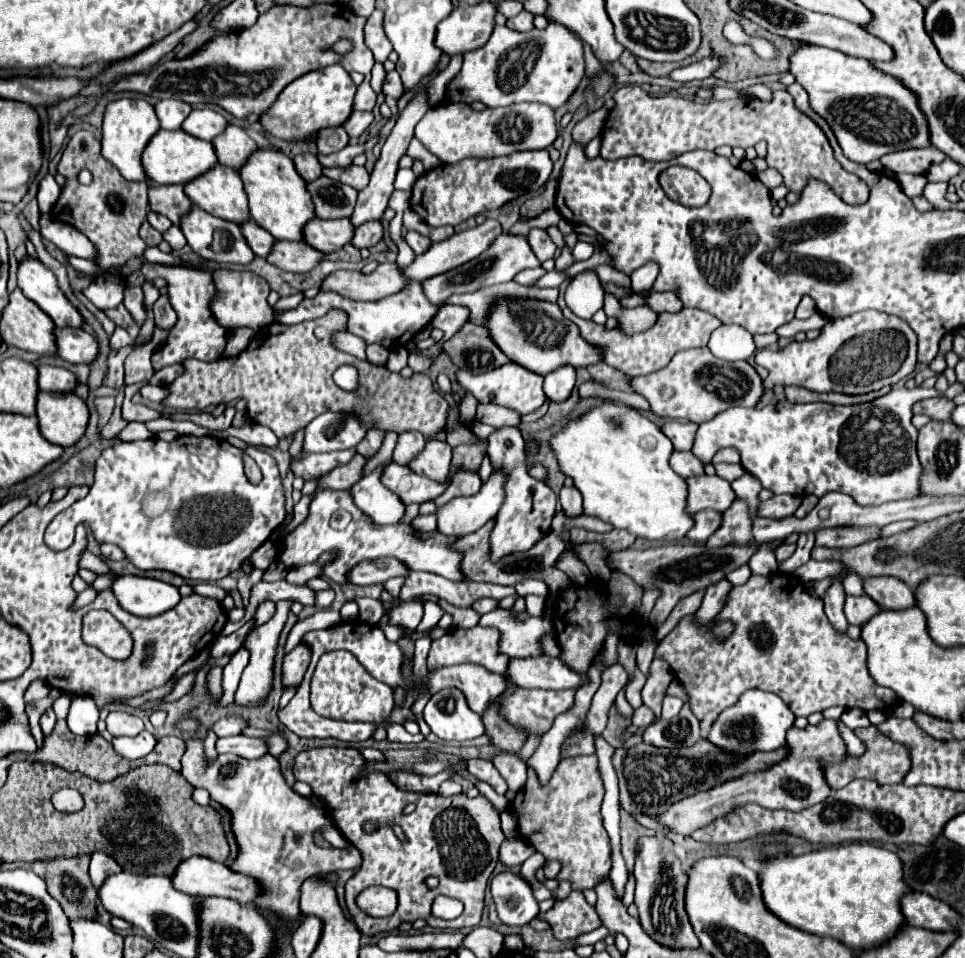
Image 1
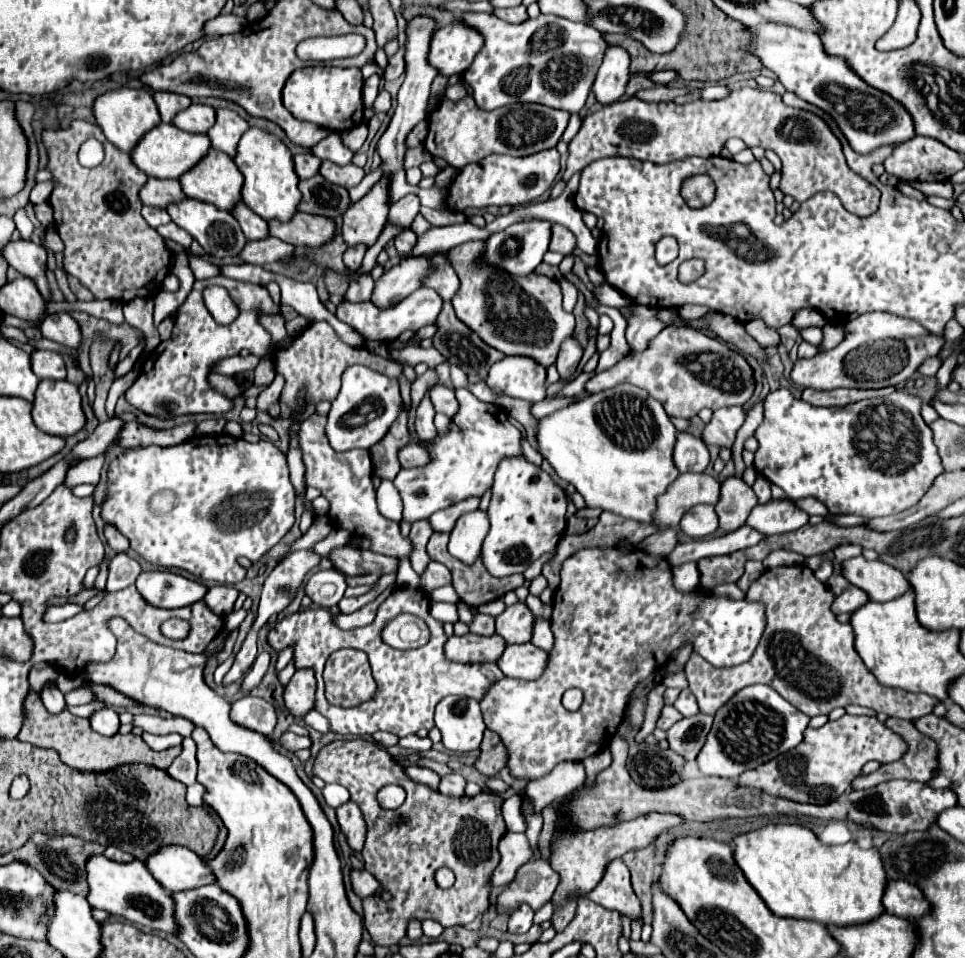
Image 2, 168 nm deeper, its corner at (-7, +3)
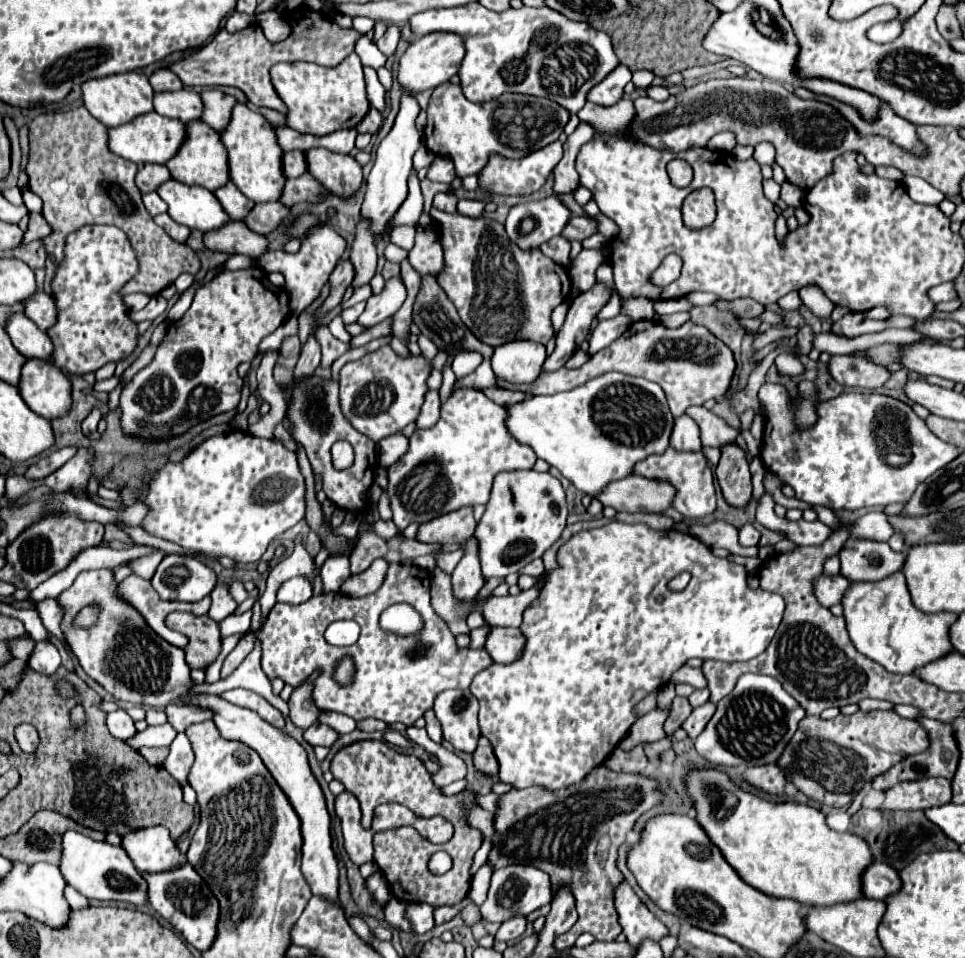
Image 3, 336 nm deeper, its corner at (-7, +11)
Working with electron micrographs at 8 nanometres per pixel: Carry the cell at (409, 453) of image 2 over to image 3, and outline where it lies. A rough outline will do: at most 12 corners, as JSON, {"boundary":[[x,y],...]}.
{"boundary":[[401,433],[383,437],[375,447],[381,467],[405,455],[409,439]]}

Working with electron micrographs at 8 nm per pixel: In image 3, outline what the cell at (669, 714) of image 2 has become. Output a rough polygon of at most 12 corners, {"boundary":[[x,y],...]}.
{"boundary":[[675,697],[671,715],[665,721],[665,733],[673,733],[691,715],[687,697]]}

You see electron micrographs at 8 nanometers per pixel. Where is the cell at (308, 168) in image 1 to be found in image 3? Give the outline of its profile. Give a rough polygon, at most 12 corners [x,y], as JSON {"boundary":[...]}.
{"boundary":[[301,151],[283,153],[283,175],[295,179],[307,173]]}

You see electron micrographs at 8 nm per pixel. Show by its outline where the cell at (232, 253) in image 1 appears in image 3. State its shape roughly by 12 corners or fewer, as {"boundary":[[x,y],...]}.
{"boundary":[[169,179],[157,193],[169,217],[205,233],[229,221],[205,187]]}

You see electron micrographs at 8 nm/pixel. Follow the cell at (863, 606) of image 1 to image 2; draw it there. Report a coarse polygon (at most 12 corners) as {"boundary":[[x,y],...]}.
{"boundary":[[851,585],[835,603],[833,613],[855,613],[869,601],[867,593]]}

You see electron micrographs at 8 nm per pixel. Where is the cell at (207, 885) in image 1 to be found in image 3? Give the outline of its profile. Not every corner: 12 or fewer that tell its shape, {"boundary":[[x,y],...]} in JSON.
{"boundary":[[145,827],[121,837],[141,873],[187,863],[167,829]]}

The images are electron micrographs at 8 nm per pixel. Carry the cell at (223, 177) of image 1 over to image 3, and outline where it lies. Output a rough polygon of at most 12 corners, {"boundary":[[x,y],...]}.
{"boundary":[[203,121],[165,163],[173,179],[215,191],[229,181],[219,133]]}

